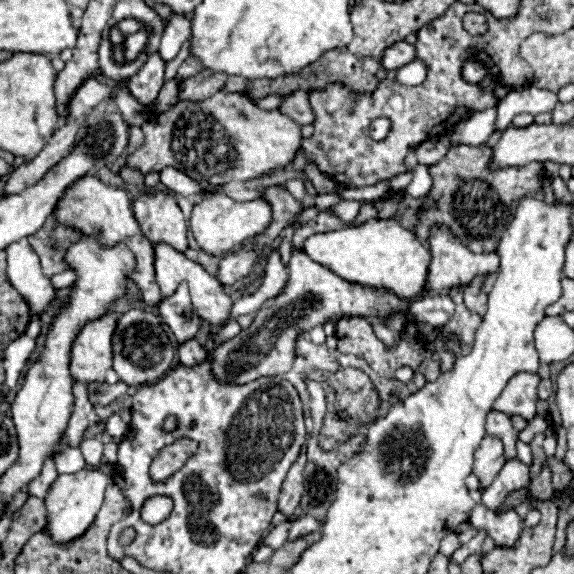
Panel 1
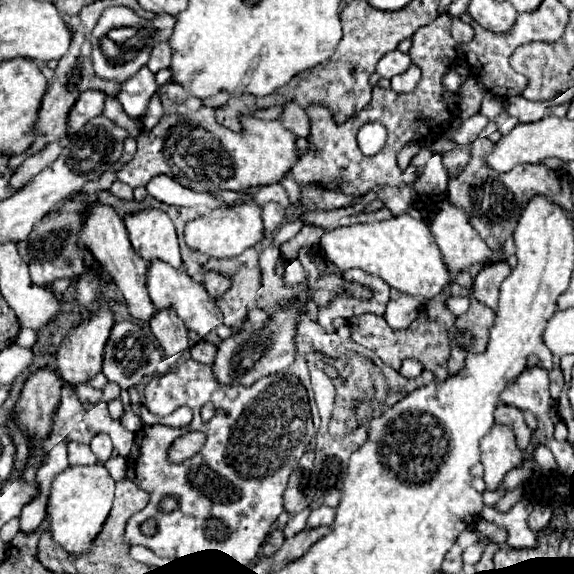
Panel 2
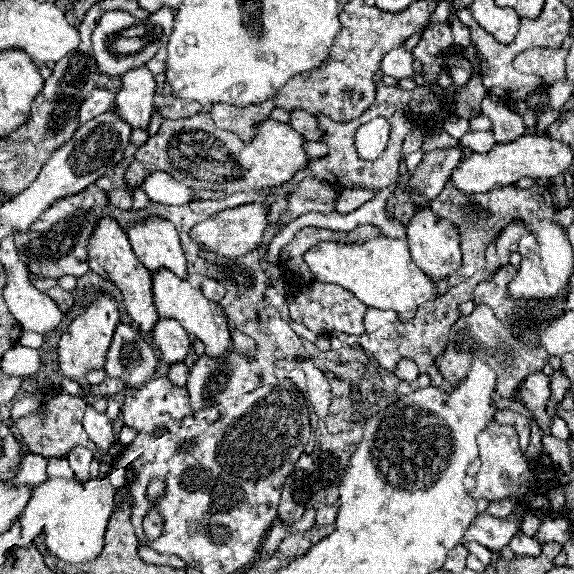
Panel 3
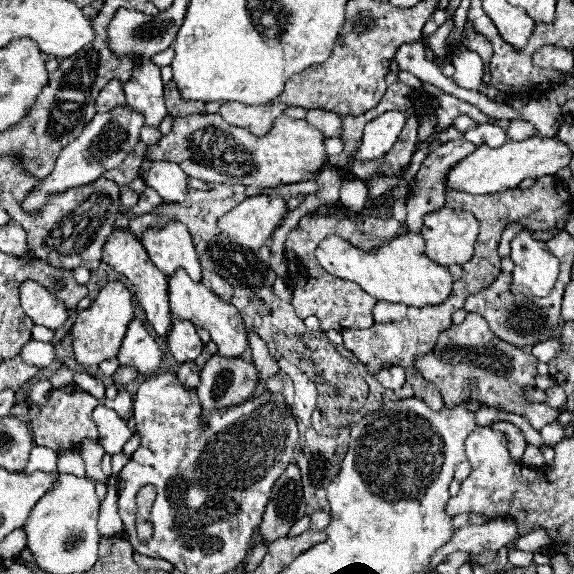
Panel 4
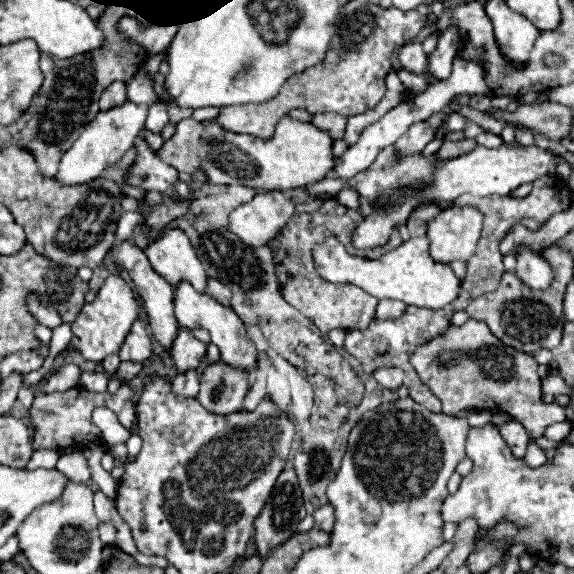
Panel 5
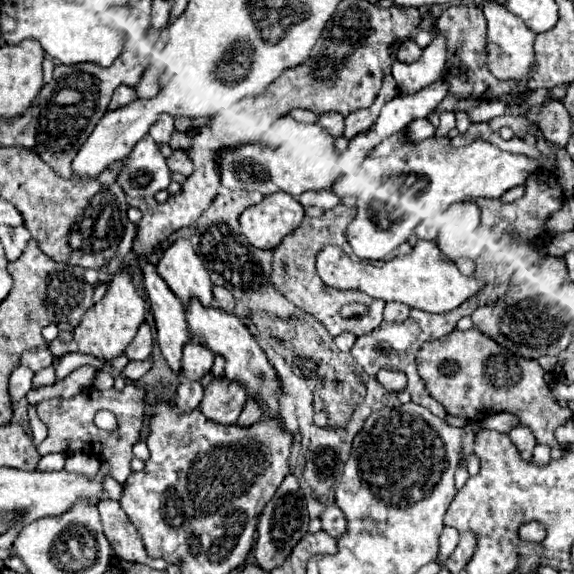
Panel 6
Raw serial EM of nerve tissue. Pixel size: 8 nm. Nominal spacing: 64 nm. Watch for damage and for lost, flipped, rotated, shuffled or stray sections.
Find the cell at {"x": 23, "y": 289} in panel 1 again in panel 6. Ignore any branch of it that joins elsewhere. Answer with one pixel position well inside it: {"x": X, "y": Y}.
{"x": 15, "y": 240}

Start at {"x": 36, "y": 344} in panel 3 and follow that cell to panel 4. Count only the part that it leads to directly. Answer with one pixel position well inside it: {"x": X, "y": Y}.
{"x": 39, "y": 333}

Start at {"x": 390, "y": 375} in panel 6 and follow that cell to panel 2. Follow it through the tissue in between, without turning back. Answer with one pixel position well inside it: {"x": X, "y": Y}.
{"x": 412, "y": 368}

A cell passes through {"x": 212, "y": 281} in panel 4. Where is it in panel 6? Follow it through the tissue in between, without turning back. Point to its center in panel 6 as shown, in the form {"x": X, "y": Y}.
{"x": 226, "y": 302}

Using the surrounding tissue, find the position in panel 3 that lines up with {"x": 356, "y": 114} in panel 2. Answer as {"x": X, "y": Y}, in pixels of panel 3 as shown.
{"x": 356, "y": 113}

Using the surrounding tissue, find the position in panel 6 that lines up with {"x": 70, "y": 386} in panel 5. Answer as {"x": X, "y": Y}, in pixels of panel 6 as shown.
{"x": 75, "y": 390}

